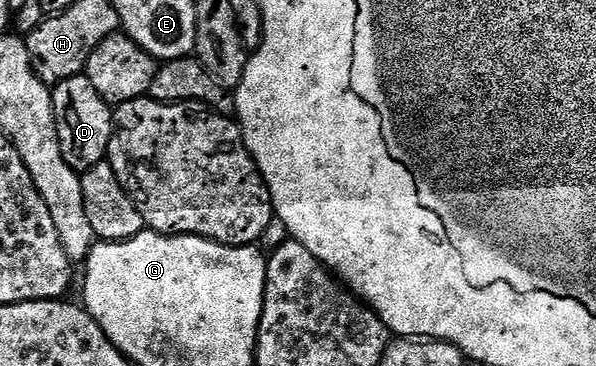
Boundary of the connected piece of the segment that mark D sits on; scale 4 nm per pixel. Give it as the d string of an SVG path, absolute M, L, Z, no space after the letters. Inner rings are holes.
M84 75L69 77L53 86L54 118L58 124L58 138L62 154L75 171L91 169L107 156L110 140L114 134L114 115L111 106L92 87Z

